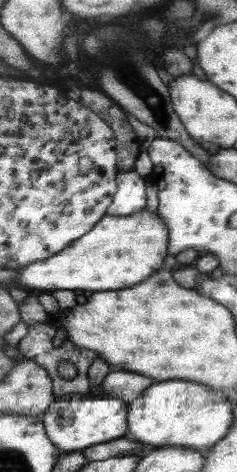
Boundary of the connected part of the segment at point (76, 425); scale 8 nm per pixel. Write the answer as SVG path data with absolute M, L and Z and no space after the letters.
M65 397L55 402L42 415L45 431L62 453L80 452L86 447L112 442L126 435L126 405L120 399L76 399Z

